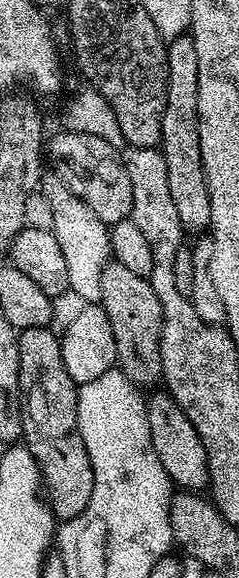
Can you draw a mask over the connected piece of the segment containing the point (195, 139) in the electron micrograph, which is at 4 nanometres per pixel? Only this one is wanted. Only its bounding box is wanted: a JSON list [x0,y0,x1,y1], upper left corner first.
[159,33,212,233]

